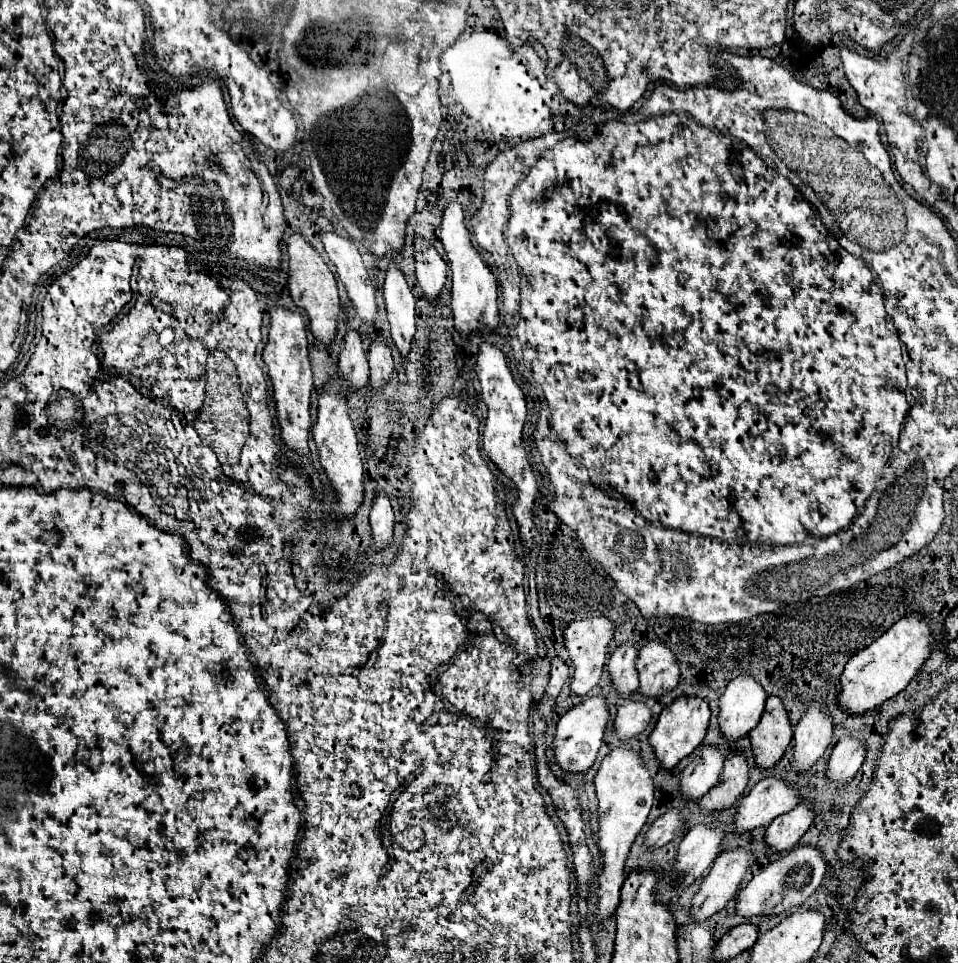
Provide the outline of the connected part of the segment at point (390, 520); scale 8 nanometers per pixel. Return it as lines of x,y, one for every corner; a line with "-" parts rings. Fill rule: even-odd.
380,494
374,502
370,512
370,526
372,526
372,538
376,542
376,550
382,552
384,548
390,546
394,534
394,512
386,494

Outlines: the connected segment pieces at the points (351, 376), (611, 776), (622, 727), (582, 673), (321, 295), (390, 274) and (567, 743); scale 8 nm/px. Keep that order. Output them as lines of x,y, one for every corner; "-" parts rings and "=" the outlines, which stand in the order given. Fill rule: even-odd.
348,330
348,334
344,336
344,348
338,360
340,372
346,374
346,382
350,382
352,392
368,384
368,360
362,350
360,334
356,330
=
632,748
612,750
604,758
594,778
594,784
596,784
596,796
598,796
598,824
600,824
596,846
602,854
602,870
598,874
596,918
602,922
606,918
612,918
620,904
620,888
624,884
624,862
636,834
646,824
648,812
652,808
654,784
652,784
650,772
640,760
640,754
=
626,700
614,718
614,734
620,740
630,740
640,734
650,722
650,708
644,702
=
604,616
570,622
564,628
564,634
562,634
564,646
566,646
568,656
570,656
568,660
574,666
574,678
572,678
572,684
570,684
572,694
586,696
598,684
602,670
604,670
604,664
606,664
606,650
608,650
608,644
612,640
612,634
614,634
614,624
=
292,234
288,240
288,288
290,296
294,298
294,304
302,310
306,310
308,320
310,320
310,332
320,342
322,346
330,346
336,338
336,328
338,328
338,314
340,314
340,298
338,298
338,286
334,280
334,274
330,268
324,264
320,254
304,240
302,234
=
396,262
390,264
384,282
384,298
386,298
386,314
390,322
390,336
400,352
400,356
408,356
410,342
414,336
414,294
408,288
404,274
398,270
=
588,696
582,704
570,708
556,724
554,730
554,760
556,764
570,774
586,772
592,768
596,754
602,744
602,734
608,724
608,708
606,708
606,698
604,696

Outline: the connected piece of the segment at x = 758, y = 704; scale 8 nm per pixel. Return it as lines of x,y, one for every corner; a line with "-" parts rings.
752,676
734,678
720,696
718,730
730,742
746,736
764,712
766,692

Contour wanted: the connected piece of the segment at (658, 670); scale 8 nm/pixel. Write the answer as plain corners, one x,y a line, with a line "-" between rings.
652,640
638,650
638,676
640,692
648,698
658,698
674,690
680,682
680,668
674,654
660,642

